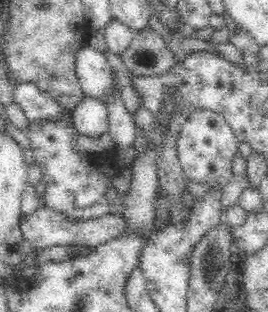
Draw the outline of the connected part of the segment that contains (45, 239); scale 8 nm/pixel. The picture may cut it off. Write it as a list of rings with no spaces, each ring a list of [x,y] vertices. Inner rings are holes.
[[[51,206],[40,207],[32,214],[21,218],[21,229],[24,236],[33,247],[43,248],[47,246],[72,245],[76,248],[88,248],[100,244],[110,236],[118,232],[118,214],[108,213],[96,218],[72,218],[61,210]]]

